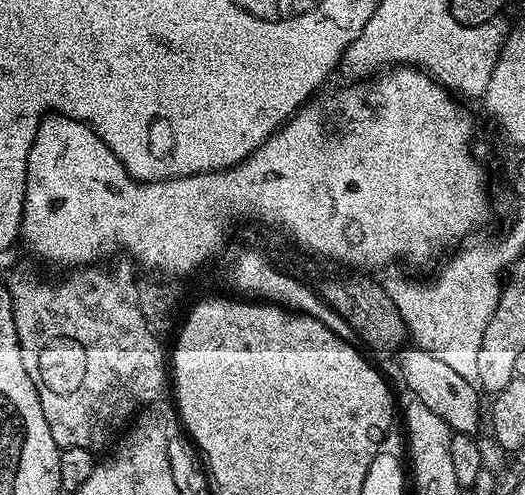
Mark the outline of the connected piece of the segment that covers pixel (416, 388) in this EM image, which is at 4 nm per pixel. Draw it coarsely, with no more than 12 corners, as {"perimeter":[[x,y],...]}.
{"perimeter":[[405,346],[400,375],[412,395],[475,436],[481,392],[434,353]]}

